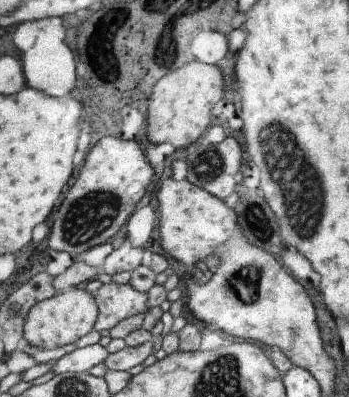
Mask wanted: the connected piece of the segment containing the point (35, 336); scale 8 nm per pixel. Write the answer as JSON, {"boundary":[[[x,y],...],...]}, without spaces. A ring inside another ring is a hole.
{"boundary":[[[73,288],[31,308],[24,323],[24,342],[42,350],[56,350],[91,333],[99,317],[100,307],[95,297],[83,289]]]}

